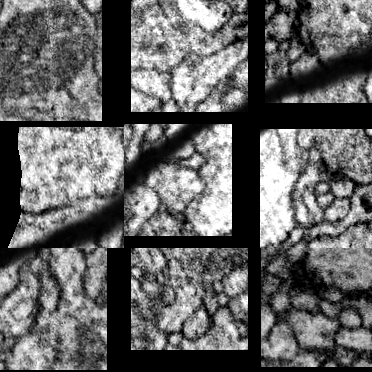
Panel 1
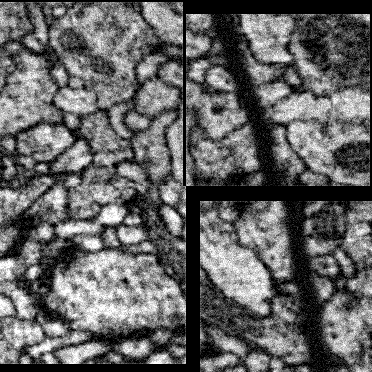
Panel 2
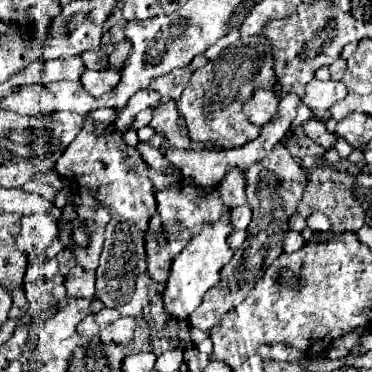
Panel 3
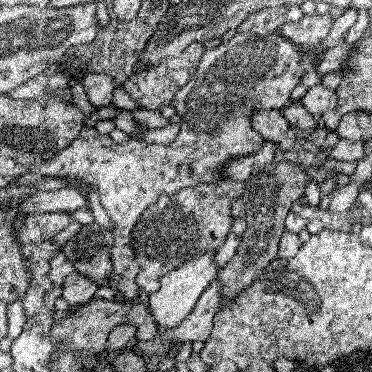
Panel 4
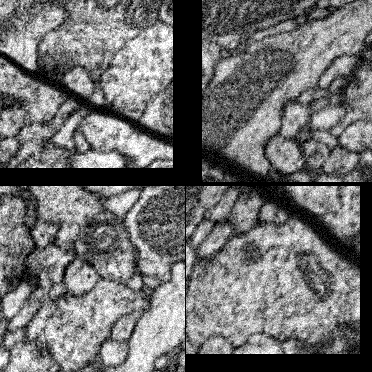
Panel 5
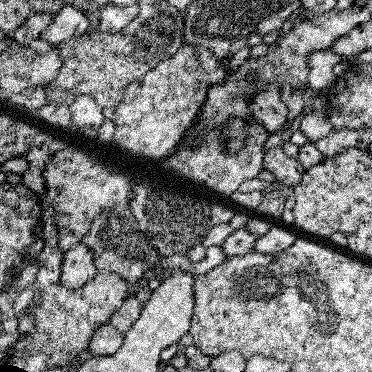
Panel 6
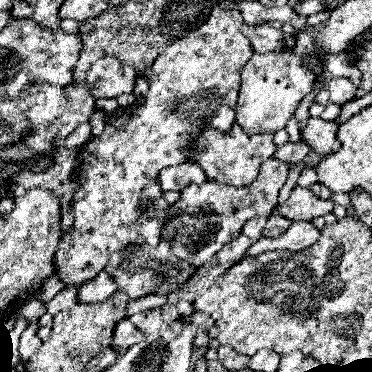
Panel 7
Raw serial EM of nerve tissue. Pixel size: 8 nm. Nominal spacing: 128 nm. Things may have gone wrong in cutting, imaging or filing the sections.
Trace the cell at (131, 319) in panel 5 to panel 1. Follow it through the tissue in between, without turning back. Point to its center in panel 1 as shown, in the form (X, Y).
(148, 257)

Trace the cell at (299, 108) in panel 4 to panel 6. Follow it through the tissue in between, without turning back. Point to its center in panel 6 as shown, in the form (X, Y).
(267, 108)

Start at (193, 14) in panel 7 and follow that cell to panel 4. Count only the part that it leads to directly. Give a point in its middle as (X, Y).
(116, 51)

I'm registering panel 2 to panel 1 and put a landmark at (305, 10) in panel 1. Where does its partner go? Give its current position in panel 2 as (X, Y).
(152, 21)

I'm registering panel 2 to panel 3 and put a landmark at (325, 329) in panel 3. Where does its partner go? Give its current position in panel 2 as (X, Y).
(101, 330)

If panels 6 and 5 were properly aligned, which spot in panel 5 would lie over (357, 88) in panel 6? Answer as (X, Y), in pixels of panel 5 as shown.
(371, 82)

